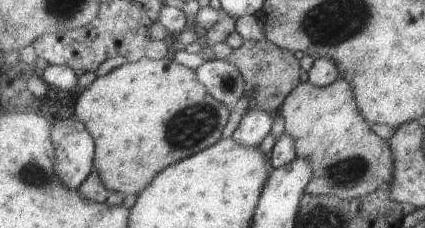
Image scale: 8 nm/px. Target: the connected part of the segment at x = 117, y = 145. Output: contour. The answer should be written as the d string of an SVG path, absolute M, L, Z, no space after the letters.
M167 57L128 61L111 73L95 78L82 92L77 92L76 97L74 117L81 119L95 137L95 170L109 191L119 191L125 196L143 193L170 165L215 145L222 139L231 108L211 95L199 81L196 70Z

